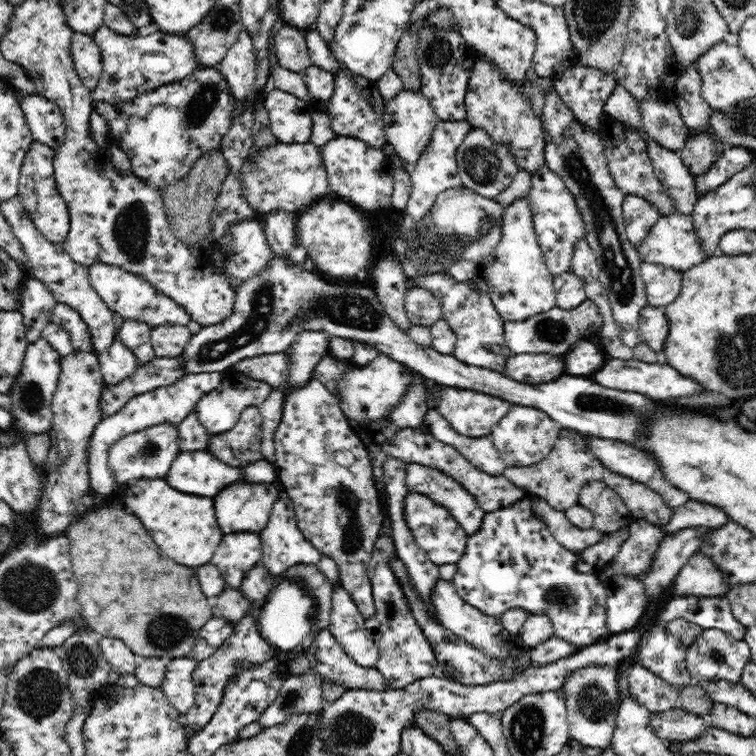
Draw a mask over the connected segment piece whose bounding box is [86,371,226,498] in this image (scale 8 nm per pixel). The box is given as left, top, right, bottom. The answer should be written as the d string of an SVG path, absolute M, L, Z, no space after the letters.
M201 372L198 374L186 373L178 382L155 388L150 392L137 394L127 400L127 403L114 414L106 415L101 419L100 424L94 428L92 438L90 438L90 446L88 446L88 473L90 473L90 488L89 492L94 493L94 496L111 497L119 487L115 481L113 471L107 463L108 449L111 444L120 440L127 434L144 430L156 426L157 424L180 424L190 412L195 412L198 400L202 399L210 390L214 390L222 382L224 372Z

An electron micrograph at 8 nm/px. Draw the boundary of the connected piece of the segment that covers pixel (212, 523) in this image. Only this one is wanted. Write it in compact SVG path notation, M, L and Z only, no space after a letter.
M165 478L130 482L122 500L144 522L162 552L178 564L196 568L210 562L225 536L217 522L214 499L174 490Z

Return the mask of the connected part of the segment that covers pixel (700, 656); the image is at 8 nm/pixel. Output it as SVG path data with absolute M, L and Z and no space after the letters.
M715 628L701 630L695 642L688 647L686 656L686 669L696 678L715 681L727 680L728 682L740 683L740 674L744 672L744 666L751 662L750 646L743 640L735 640L723 630Z

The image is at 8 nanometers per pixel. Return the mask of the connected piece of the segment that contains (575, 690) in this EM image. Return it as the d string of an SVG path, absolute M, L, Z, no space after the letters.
M590 665L573 670L561 686L567 706L569 738L582 746L604 749L611 746L620 699L618 669L614 665Z

